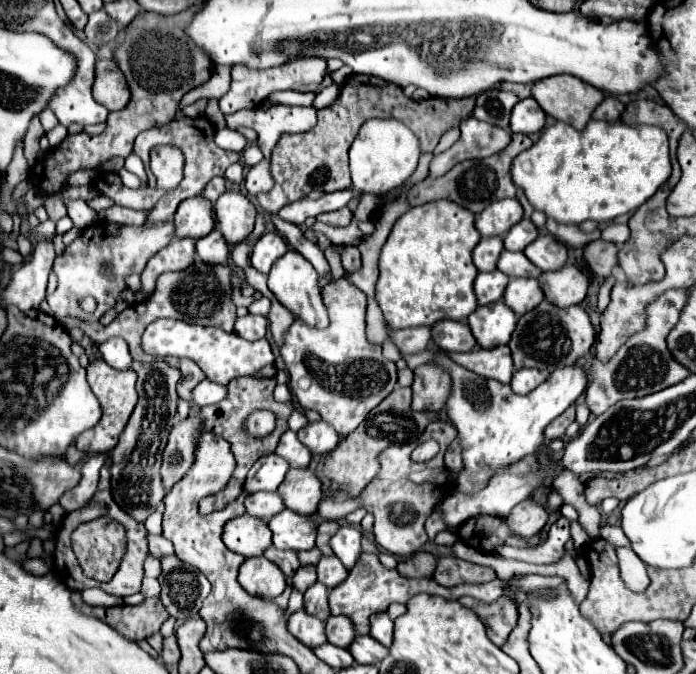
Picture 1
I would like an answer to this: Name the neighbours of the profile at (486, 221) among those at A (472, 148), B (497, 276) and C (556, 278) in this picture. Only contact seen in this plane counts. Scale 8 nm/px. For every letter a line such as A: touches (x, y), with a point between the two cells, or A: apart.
A: apart
B: apart
C: apart

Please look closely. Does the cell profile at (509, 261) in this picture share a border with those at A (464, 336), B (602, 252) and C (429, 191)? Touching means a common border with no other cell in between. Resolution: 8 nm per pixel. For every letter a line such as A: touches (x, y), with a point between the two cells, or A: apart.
A: apart
B: apart
C: apart

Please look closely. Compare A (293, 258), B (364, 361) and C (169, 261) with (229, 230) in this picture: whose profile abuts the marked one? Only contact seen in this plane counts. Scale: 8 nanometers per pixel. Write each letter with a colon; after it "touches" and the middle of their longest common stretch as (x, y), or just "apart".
A: apart
B: apart
C: apart

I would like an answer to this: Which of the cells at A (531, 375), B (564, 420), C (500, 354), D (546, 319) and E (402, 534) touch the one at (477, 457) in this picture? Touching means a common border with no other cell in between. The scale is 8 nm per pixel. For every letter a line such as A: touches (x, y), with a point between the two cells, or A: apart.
A: touches (532, 390)
B: touches (555, 418)
C: touches (474, 372)
D: touches (562, 367)
E: touches (454, 427)

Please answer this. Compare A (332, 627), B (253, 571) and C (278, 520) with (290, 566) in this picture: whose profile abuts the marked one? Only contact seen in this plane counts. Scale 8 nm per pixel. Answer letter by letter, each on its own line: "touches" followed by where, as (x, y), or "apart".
A: apart
B: touches (275, 564)
C: touches (283, 549)

